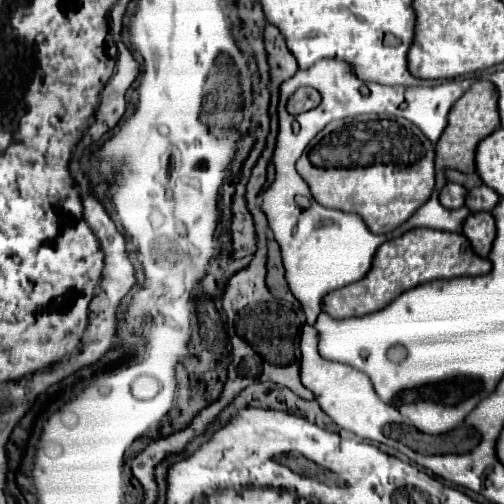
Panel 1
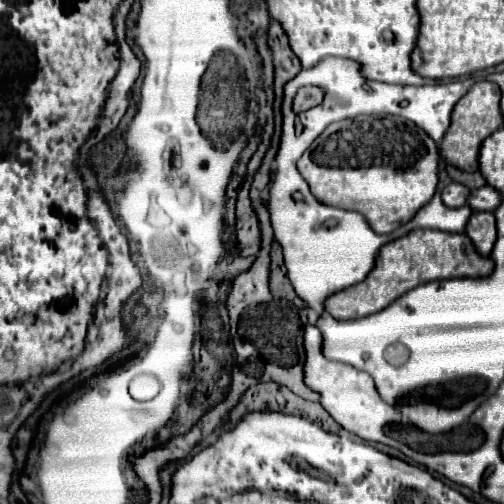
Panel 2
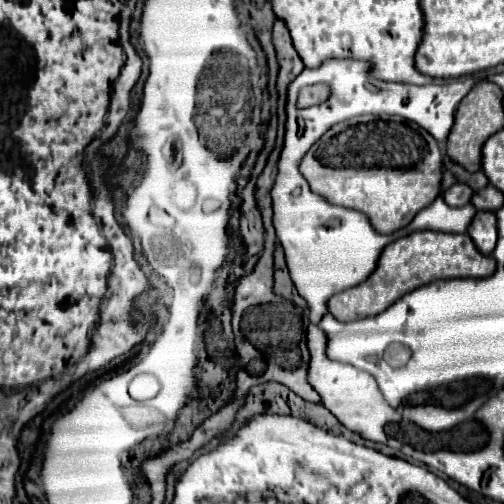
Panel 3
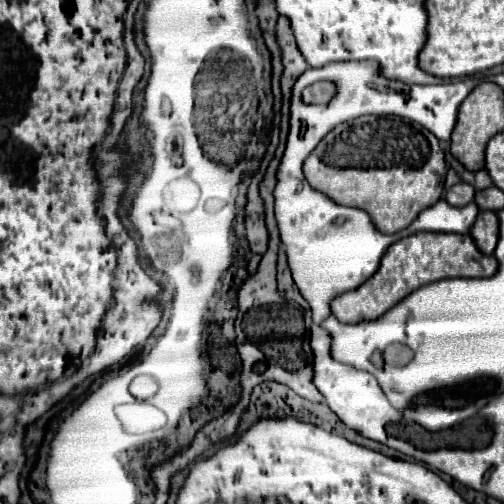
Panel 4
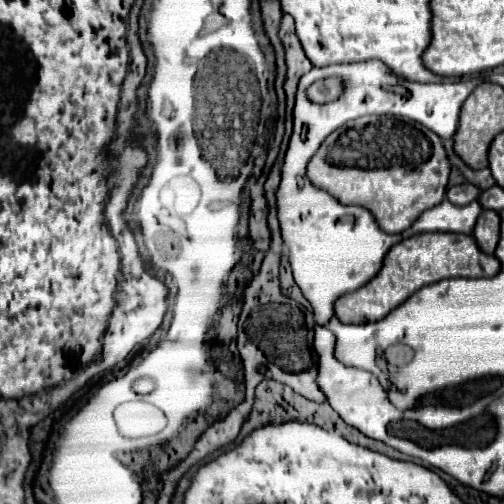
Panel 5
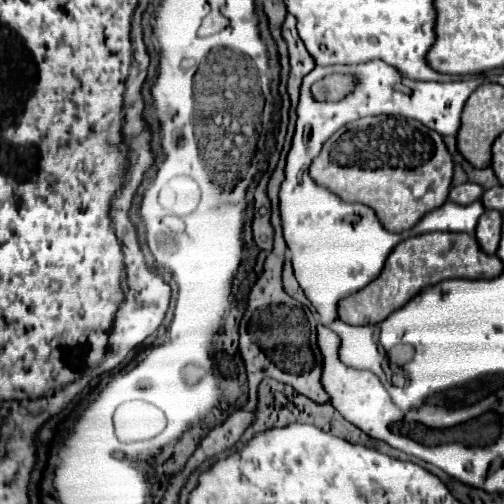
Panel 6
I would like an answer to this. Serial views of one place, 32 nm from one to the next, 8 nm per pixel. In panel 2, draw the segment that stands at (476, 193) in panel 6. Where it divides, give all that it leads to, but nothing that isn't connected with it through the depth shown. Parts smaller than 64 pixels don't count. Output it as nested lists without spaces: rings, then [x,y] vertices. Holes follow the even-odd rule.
[[[452,182],[450,186],[442,190],[442,202],[450,208],[464,206],[468,202],[468,196],[470,196],[470,188],[464,184],[456,184],[456,182]]]

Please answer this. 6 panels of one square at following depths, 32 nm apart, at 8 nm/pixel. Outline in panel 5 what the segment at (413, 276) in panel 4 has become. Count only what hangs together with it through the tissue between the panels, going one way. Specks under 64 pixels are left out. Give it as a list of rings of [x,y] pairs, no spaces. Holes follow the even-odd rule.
[[[428,232],[428,234],[416,234],[412,238],[406,238],[390,248],[388,258],[384,258],[384,266],[378,272],[376,278],[372,278],[364,288],[342,296],[336,302],[336,318],[344,324],[368,324],[382,320],[404,304],[414,292],[418,292],[422,286],[440,282],[444,278],[492,278],[500,272],[500,260],[496,256],[484,254],[474,236],[464,234],[448,234],[448,232]]]

